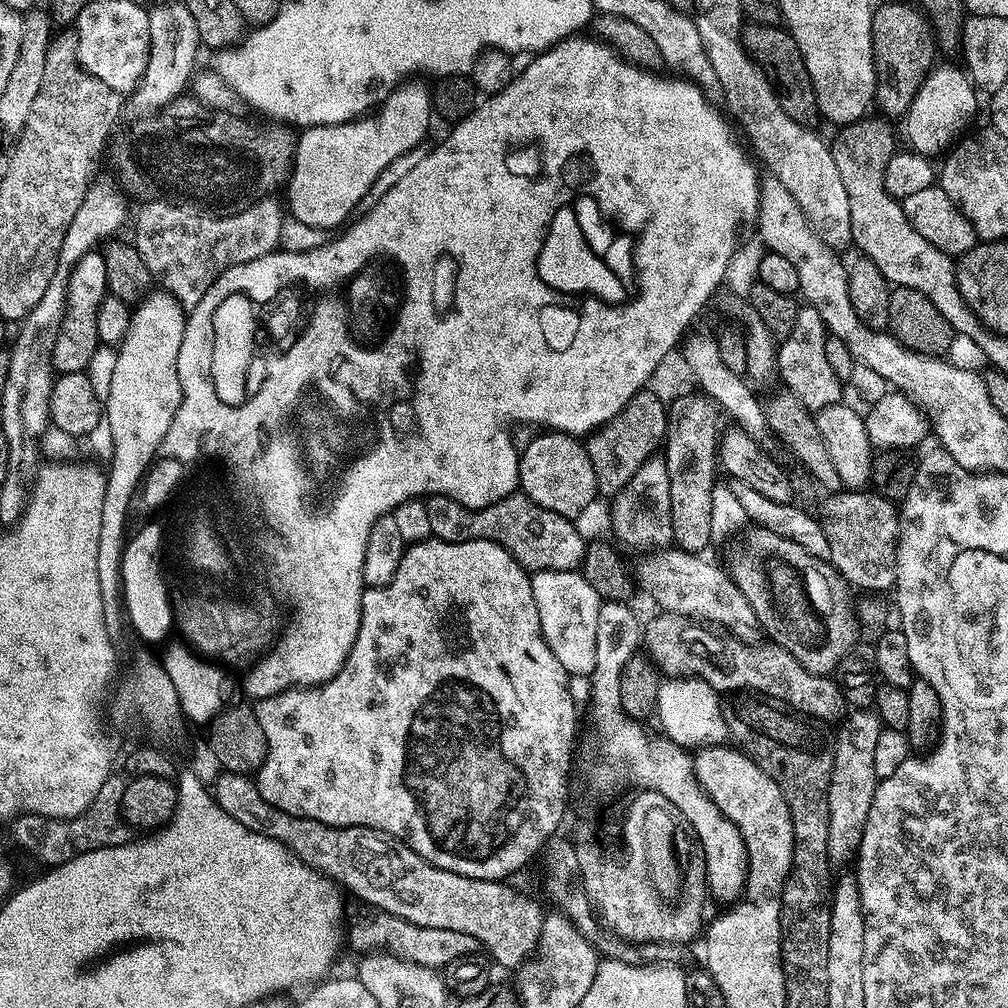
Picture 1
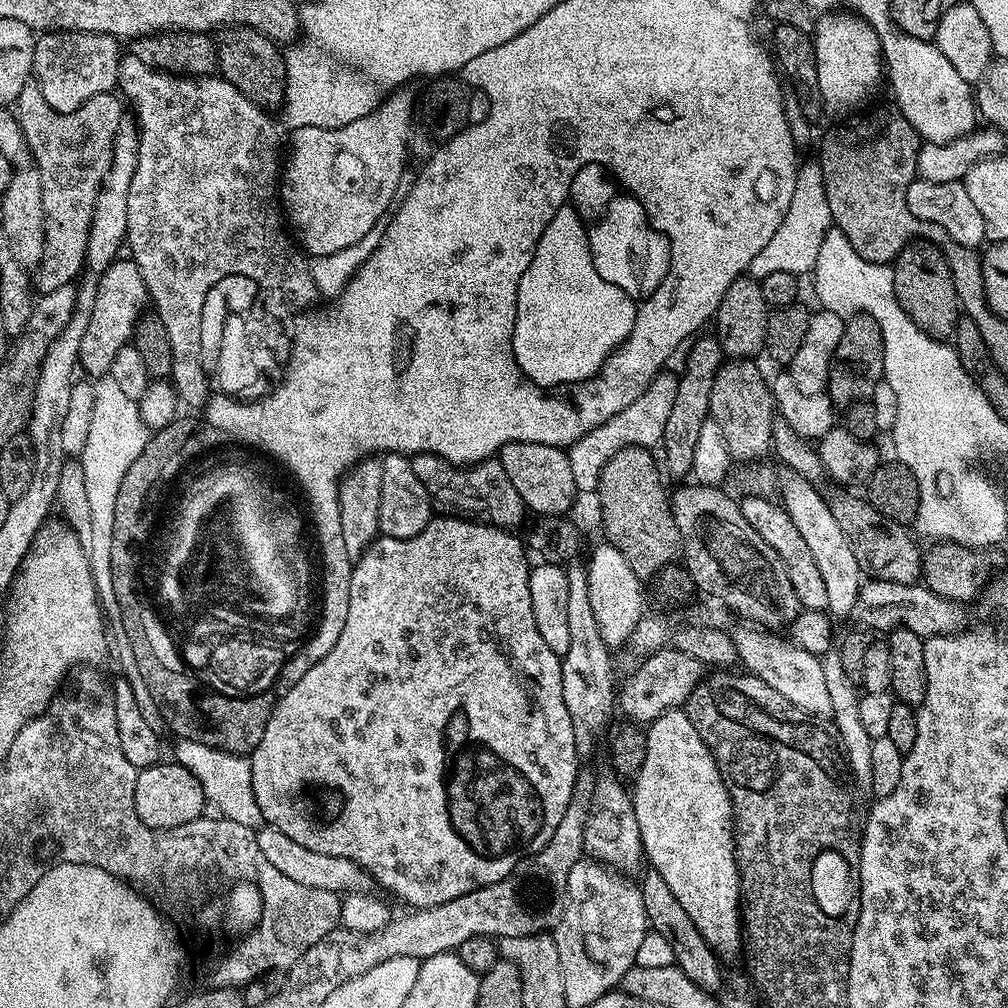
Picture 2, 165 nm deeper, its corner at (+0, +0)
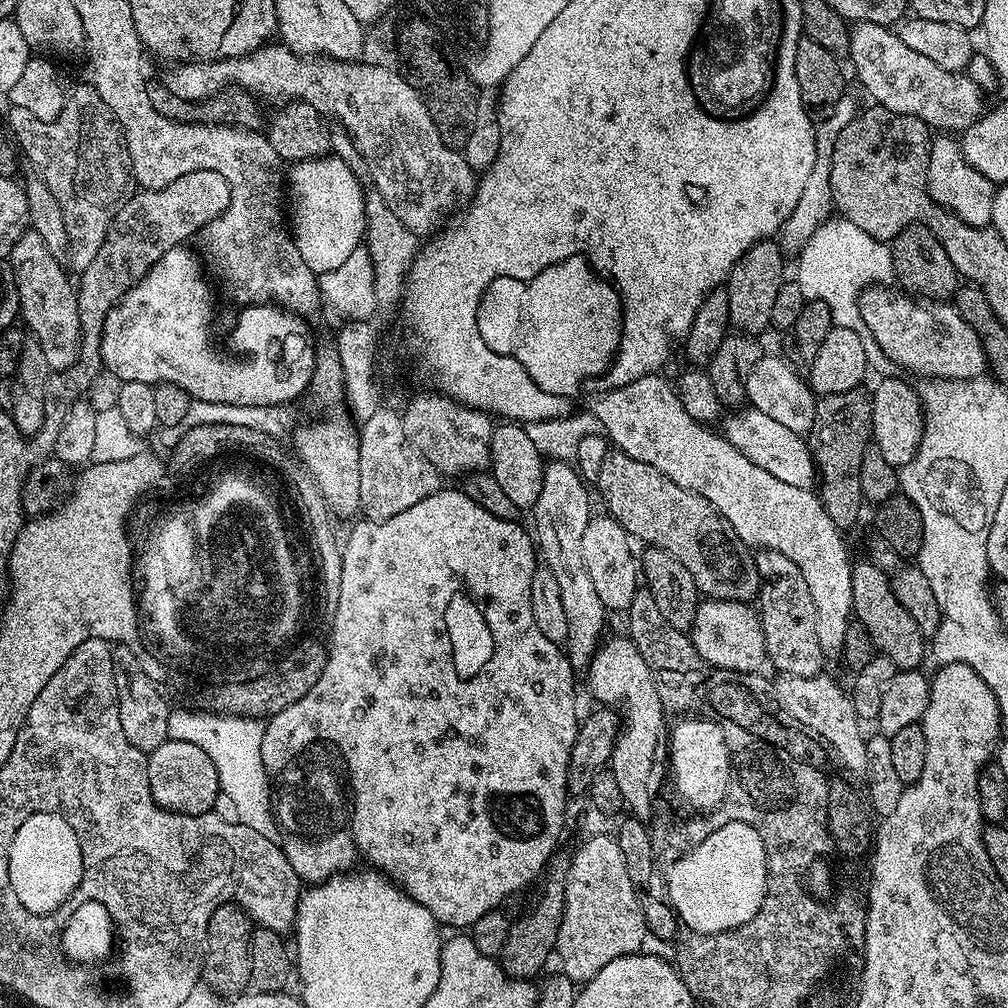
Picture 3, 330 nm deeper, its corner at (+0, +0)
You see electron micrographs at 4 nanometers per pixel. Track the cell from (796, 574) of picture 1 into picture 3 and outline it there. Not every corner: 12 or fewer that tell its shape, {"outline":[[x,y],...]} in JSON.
{"outline":[[619,450],[596,488],[696,591],[752,602],[753,549],[706,498]]}

